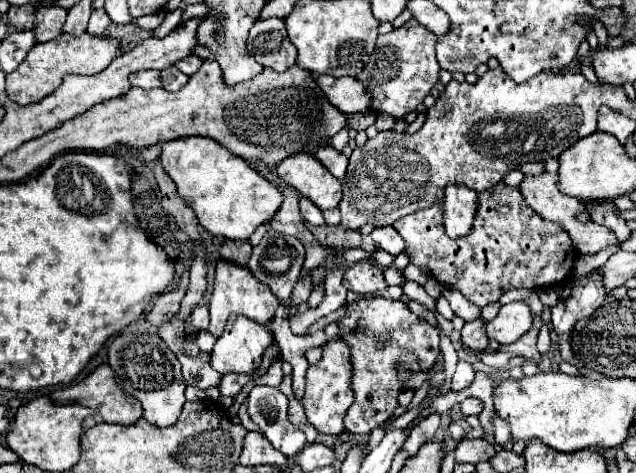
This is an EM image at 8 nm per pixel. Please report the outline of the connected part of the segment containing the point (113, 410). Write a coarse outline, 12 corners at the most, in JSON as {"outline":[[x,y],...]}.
{"outline":[[111,366],[51,392],[56,405],[97,408],[83,430],[99,422],[135,424],[143,416]]}

